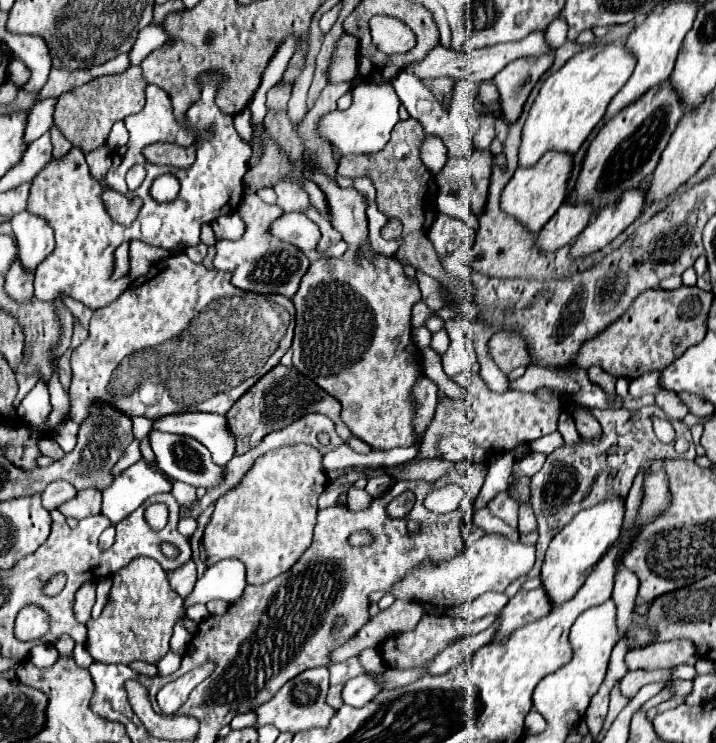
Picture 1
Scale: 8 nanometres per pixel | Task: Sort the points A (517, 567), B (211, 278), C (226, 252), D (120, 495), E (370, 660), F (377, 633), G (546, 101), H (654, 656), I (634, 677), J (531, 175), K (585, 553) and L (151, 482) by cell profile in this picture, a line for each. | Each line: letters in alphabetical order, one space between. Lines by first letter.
A
B
C
D L
E
F
G
H
I
J
K

